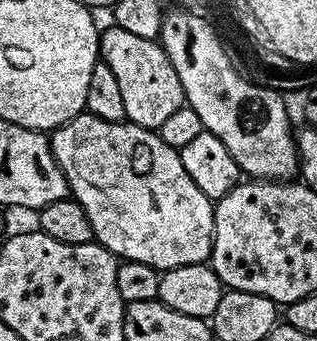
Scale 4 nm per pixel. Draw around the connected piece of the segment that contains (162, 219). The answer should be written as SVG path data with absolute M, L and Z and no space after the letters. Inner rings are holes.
M84 113L73 117L73 121L69 121L57 130L50 132L49 138L53 157L57 161L57 165L61 165L61 169L67 178L70 198L77 200L81 209L85 209L85 217L89 217L89 225L93 225L94 242L100 243L105 250L111 252L120 260L145 261L145 265L153 265L161 273L169 269L177 269L181 265L197 265L198 263L207 263L210 260L211 250L213 249L213 229L215 228L213 201L209 197L205 197L205 193L201 193L201 189L197 189L197 185L193 185L193 177L189 177L189 173L185 173L185 165L181 165L178 150L165 145L165 141L161 141L159 134L152 128L139 127L136 123L130 121L121 123L101 121L101 117L93 117Z

